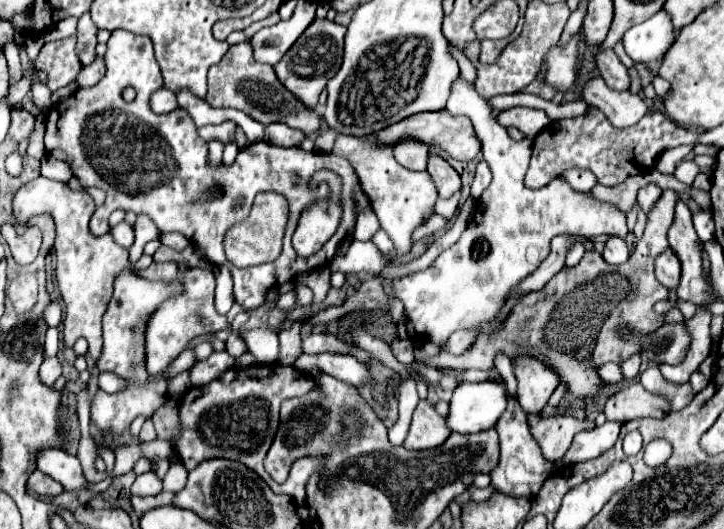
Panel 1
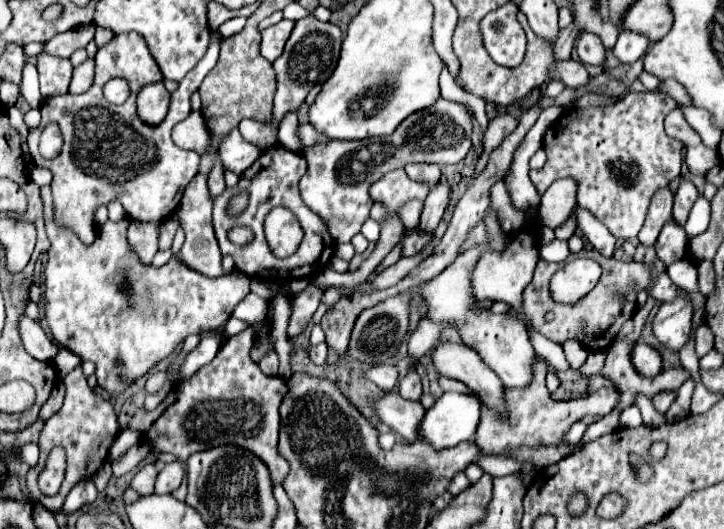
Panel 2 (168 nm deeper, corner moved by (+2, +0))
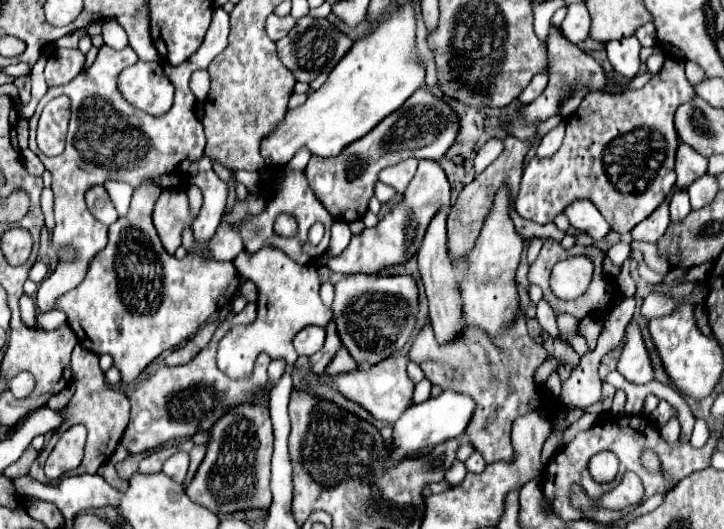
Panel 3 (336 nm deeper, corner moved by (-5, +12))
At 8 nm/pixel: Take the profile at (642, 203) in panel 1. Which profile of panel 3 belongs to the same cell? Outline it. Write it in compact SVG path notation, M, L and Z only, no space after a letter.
M668 202L660 204L660 208L656 208L656 212L652 212L652 216L648 216L648 220L642 220L636 228L632 228L632 238L634 240L644 240L644 242L656 242L664 230L670 224L670 214L668 214Z

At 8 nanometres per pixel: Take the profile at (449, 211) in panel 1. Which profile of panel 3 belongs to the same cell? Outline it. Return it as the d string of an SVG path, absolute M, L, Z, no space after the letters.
M378 180L378 182L376 182L376 188L374 188L374 194L376 194L376 198L380 198L380 202L388 202L388 200L394 198L396 190L390 188L390 186L386 186L386 184L382 184L382 182Z

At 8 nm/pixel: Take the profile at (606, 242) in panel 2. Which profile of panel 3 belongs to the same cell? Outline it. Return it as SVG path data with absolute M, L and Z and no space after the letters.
M574 200L564 208L564 214L572 228L590 234L594 240L602 240L610 232L610 226L602 220L602 214L590 200Z

